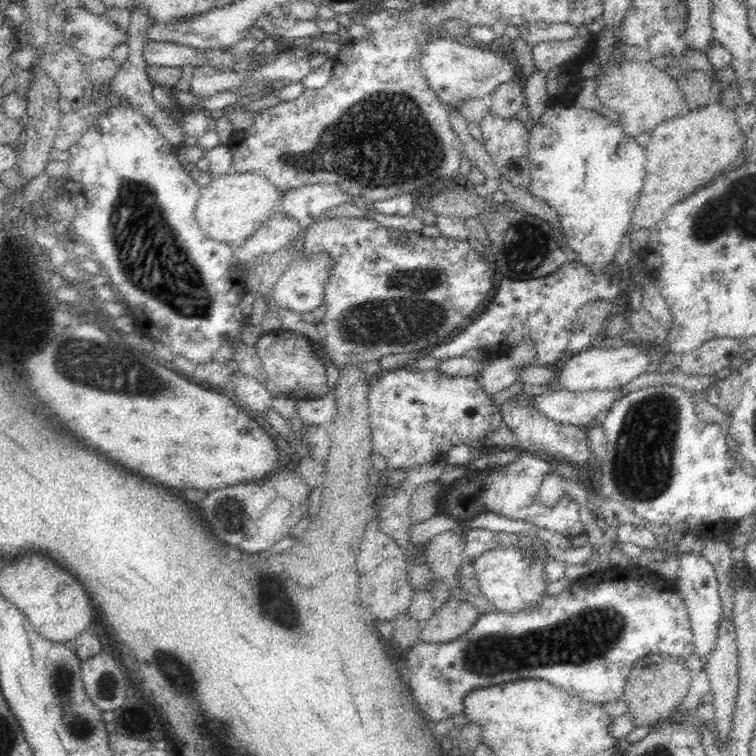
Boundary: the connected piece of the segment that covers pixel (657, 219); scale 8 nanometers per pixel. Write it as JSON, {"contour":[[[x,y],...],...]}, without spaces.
{"contour":[[[714,100],[702,108],[687,110],[682,116],[661,122],[651,132],[652,134],[648,134],[650,140],[646,146],[648,164],[646,164],[644,186],[640,191],[638,205],[630,222],[630,229],[651,229],[659,224],[678,202],[708,185],[710,180],[714,181],[719,175],[735,167],[742,156],[741,152],[746,142],[748,142],[747,133],[742,132],[737,125],[735,109],[726,108]]]}

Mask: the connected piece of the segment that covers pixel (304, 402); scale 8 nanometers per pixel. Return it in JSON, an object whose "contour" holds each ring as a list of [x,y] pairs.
{"contour":[[[328,358],[324,362],[326,367],[326,378],[328,392],[318,398],[298,399],[296,403],[296,416],[298,416],[305,425],[327,425],[336,418],[336,382],[340,370]]]}

